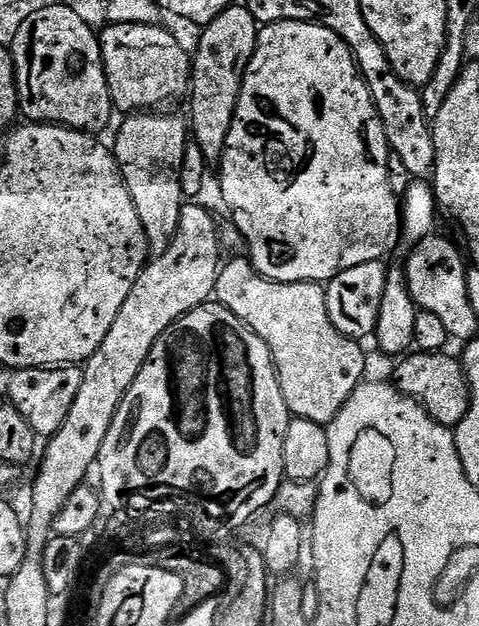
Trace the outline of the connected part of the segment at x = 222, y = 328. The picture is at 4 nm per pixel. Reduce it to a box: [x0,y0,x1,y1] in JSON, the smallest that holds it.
[97,302,292,516]

